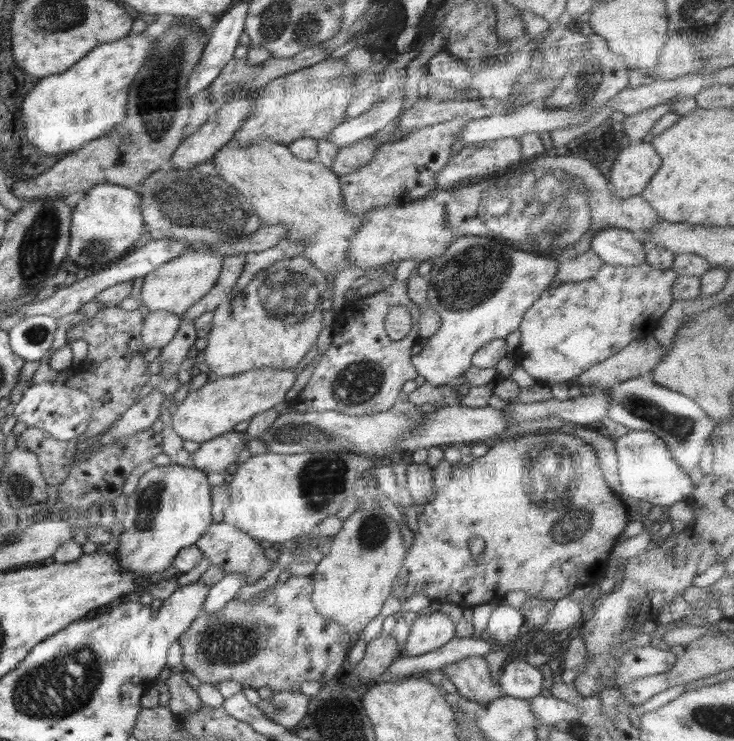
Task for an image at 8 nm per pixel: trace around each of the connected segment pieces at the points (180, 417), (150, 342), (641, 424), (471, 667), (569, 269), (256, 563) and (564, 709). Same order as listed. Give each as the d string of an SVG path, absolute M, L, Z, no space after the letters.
M262 367L249 370L231 377L211 377L200 389L189 391L186 399L178 406L172 417L172 428L183 440L193 440L203 443L217 436L233 430L233 426L243 420L252 419L266 410L275 408L277 404L285 401L285 394L292 388L296 380L296 367L277 369L276 367Z
M151 312L143 319L141 340L147 349L162 349L180 328L181 317L168 312Z
M642 377L631 378L609 388L610 410L606 417L627 426L629 430L647 430L661 438L675 461L688 473L698 468L702 456L709 449L710 433L717 425L700 406L685 394L666 388Z
M471 656L448 663L441 670L456 686L460 697L486 705L505 695L503 688L492 681L485 657Z
M588 249L574 260L562 264L554 275L554 282L556 284L586 281L594 278L602 266L602 259Z
M225 521L212 523L195 542L195 546L200 549L204 558L210 560L211 565L221 566L226 575L242 573L247 584L254 583L274 566L273 562L266 556L264 548L258 544L257 539Z
M544 693L529 699L532 714L537 718L538 724L556 724L567 720L572 722L579 716L579 708L571 702L553 697Z

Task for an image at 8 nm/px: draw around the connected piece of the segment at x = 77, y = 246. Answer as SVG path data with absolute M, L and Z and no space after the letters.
M116 183L98 184L87 191L73 208L67 254L82 268L96 262L114 264L133 250L132 245L141 236L144 226L138 192Z

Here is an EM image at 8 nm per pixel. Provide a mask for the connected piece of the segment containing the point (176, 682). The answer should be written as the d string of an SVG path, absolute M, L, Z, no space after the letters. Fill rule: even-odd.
M172 667L170 678L165 683L170 693L167 707L174 715L183 717L200 708L201 700L198 692L188 685L180 667Z

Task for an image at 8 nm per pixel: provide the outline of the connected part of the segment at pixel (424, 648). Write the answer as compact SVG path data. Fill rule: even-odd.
M440 610L416 615L403 654L418 656L436 650L453 639L454 633L454 622Z

